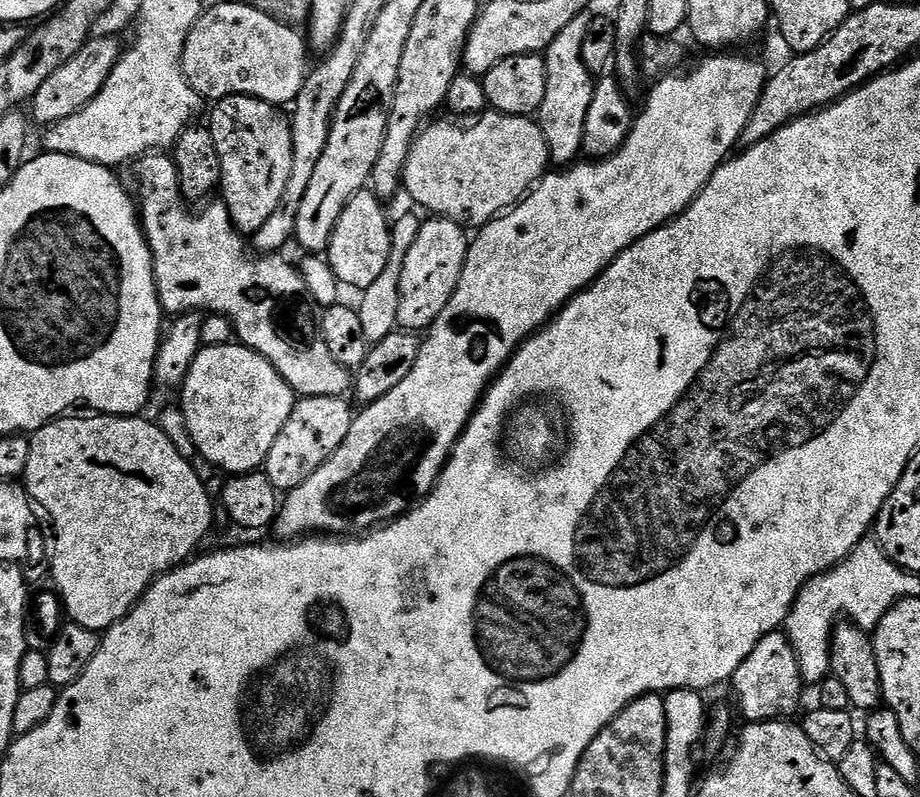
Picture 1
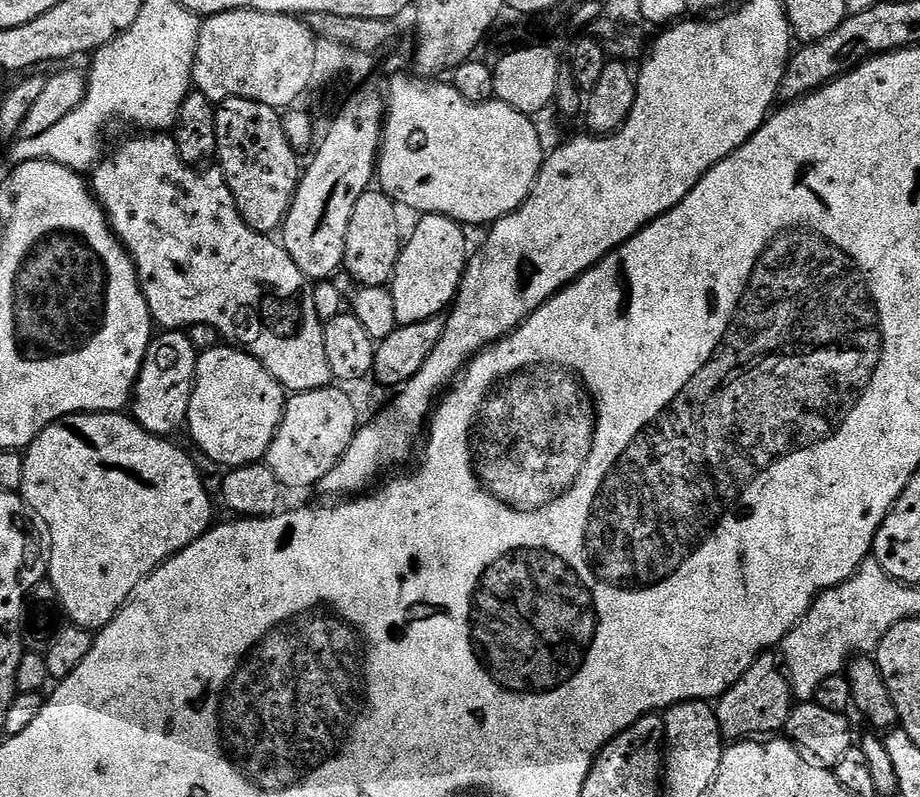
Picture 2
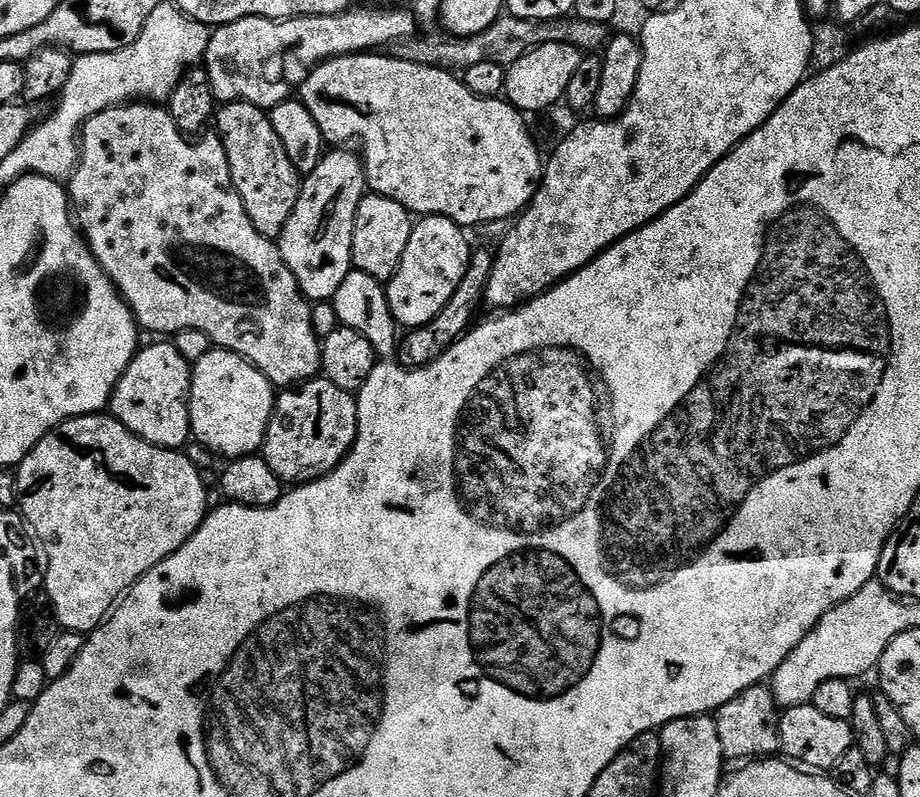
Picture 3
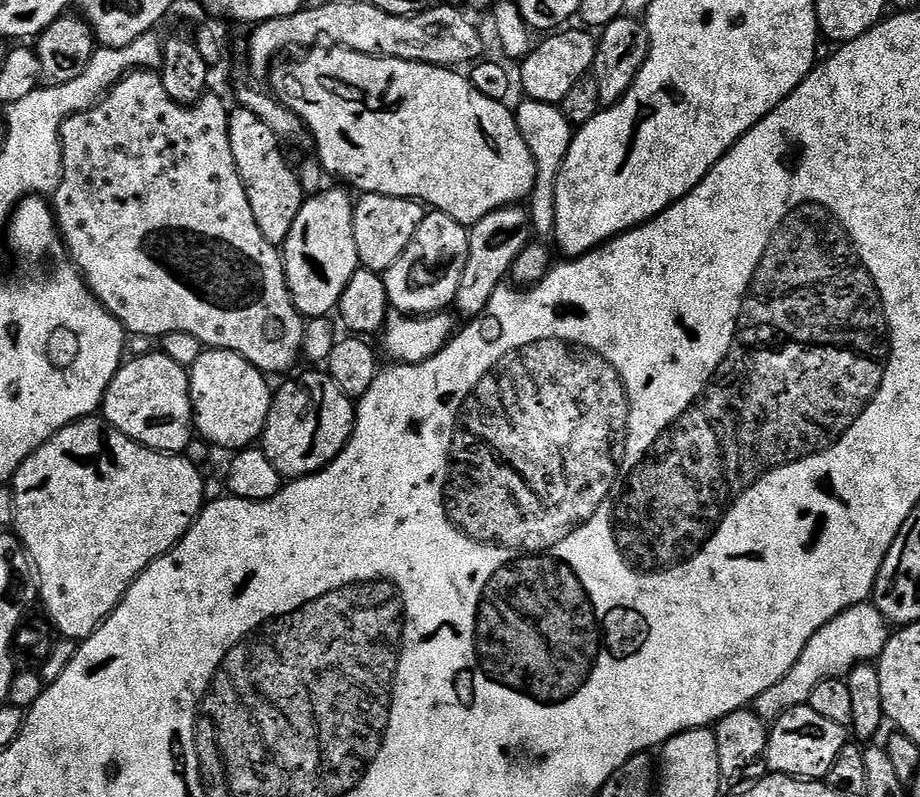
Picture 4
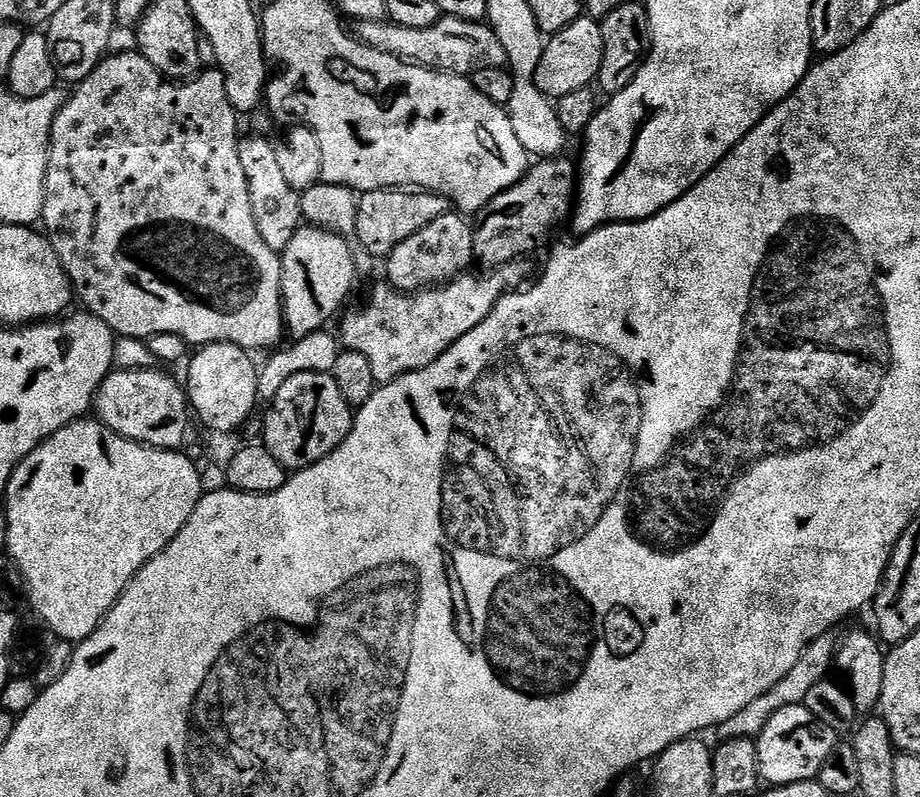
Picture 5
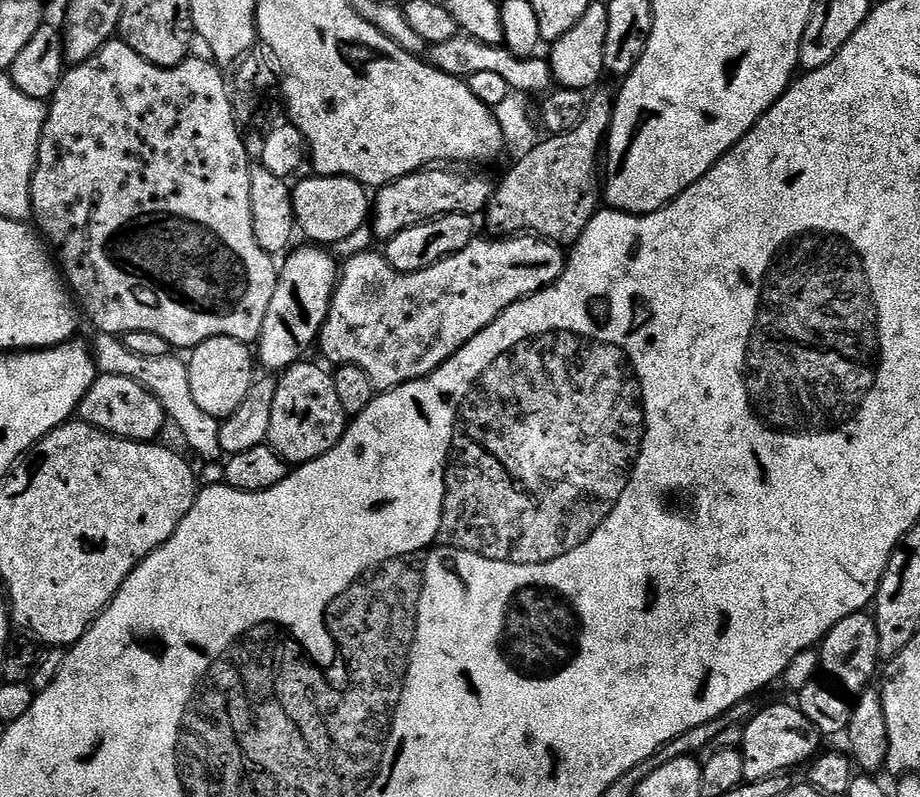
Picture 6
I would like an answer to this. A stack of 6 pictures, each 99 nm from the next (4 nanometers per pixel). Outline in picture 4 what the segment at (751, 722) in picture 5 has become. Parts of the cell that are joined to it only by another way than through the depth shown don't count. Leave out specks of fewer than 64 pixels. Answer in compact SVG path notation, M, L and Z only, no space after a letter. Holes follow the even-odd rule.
M865 602L850 606L838 618L826 622L810 642L806 642L806 650L798 654L798 662L790 666L786 678L770 690L758 694L754 702L754 711L761 720L771 722L777 720L786 710L797 708L800 704L807 704L814 686L823 680L835 680L847 677L848 673L861 662L879 661L882 650L886 646L890 635L889 625L886 623L882 613L877 610L875 604Z

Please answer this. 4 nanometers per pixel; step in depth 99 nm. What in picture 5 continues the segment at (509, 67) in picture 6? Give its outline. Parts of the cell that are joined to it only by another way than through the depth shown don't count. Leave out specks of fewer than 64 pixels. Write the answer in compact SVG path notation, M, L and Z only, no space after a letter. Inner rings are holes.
M441 15L440 20L434 22L434 26L426 26L426 30L410 30L410 26L398 26L384 20L362 20L355 25L354 35L374 50L382 50L408 64L455 76L470 78L478 70L494 70L507 65L506 52L494 30L487 23L475 20Z

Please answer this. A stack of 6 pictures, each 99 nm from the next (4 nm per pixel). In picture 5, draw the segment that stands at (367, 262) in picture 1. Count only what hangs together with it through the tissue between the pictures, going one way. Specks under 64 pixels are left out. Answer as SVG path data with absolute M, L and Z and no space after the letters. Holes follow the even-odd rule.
M379 188L363 193L357 199L354 240L357 240L370 255L387 258L394 249L402 246L402 242L406 242L406 238L418 234L422 226L430 226L434 218L442 218L449 215L449 212L447 198L439 196L437 192Z

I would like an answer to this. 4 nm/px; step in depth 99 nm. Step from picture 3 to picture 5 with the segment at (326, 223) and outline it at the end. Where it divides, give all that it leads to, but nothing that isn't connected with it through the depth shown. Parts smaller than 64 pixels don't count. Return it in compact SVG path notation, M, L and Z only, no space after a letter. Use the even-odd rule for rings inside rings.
M302 226L290 238L290 246L280 256L282 266L282 290L280 301L284 303L284 326L293 341L325 327L328 319L344 304L352 292L356 280L356 264L352 261L349 241L324 228Z

